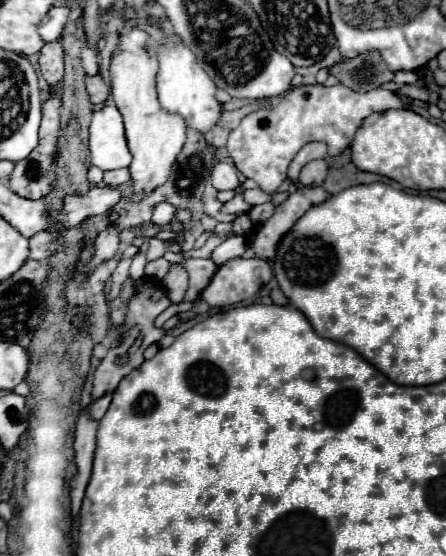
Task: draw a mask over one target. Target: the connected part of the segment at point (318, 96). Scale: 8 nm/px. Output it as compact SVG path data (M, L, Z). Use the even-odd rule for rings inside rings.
M301 85L289 89L277 107L257 109L245 115L237 129L229 133L227 151L235 167L247 177L253 179L265 193L273 195L279 185L287 179L287 169L291 159L301 151L303 145L311 141L323 141L329 145L329 155L339 155L345 147L351 145L351 139L363 119L375 111L407 107L393 91L381 87L357 93L345 85Z

